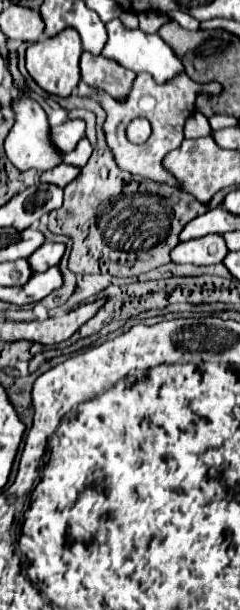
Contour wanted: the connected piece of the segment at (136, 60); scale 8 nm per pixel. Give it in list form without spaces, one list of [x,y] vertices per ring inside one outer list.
[[[119,19],[109,21],[105,27],[107,27],[107,35],[109,35],[107,43],[103,47],[105,57],[115,59],[117,63],[121,63],[123,67],[127,67],[135,73],[145,71],[157,83],[167,83],[169,79],[175,79],[179,73],[185,73],[181,59],[177,59],[177,55],[173,55],[173,49],[157,33],[149,35],[149,33],[143,33],[141,29],[125,29]]]

